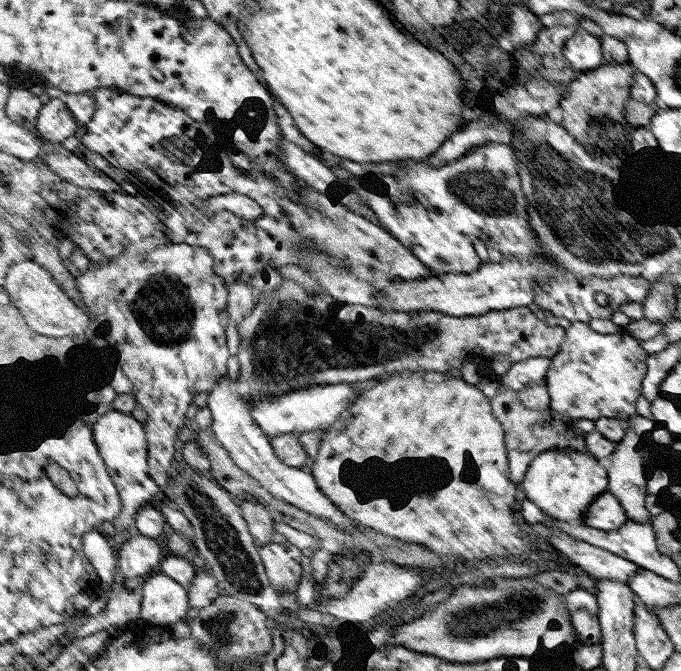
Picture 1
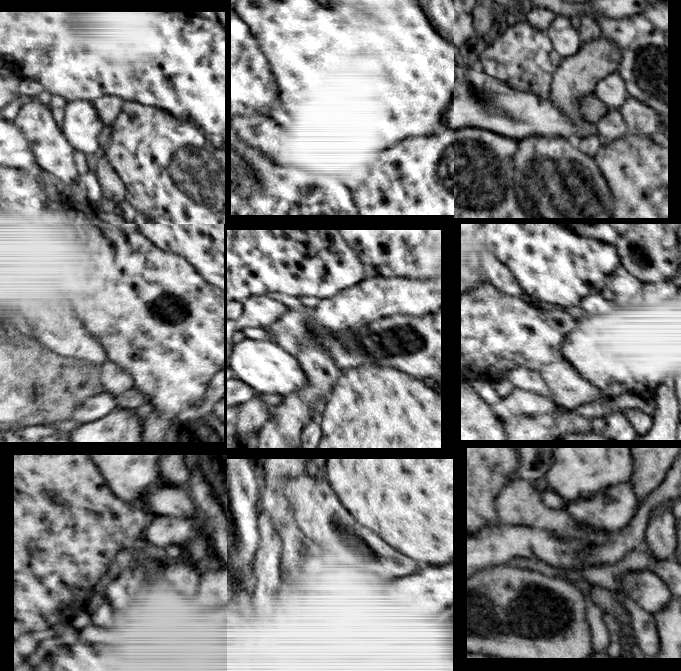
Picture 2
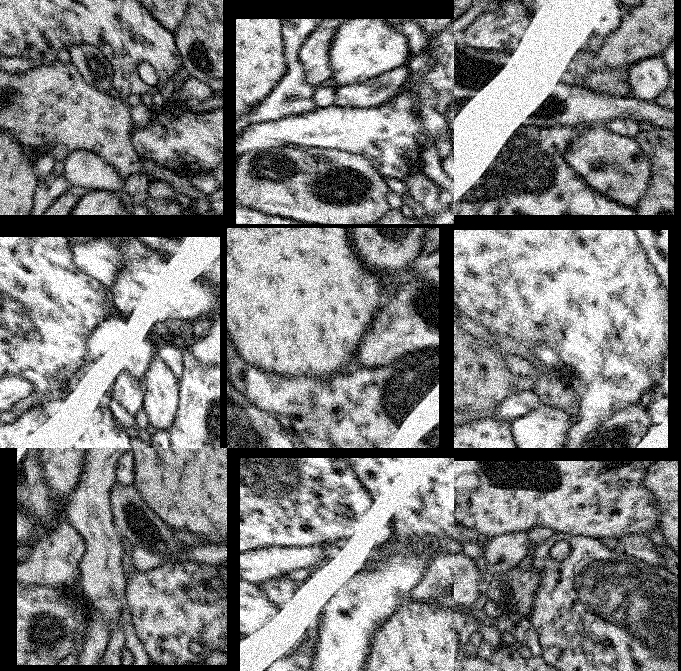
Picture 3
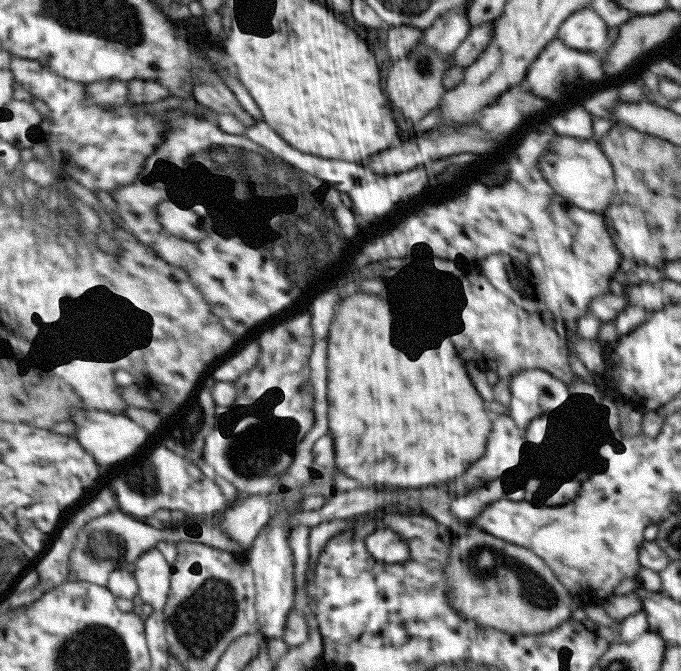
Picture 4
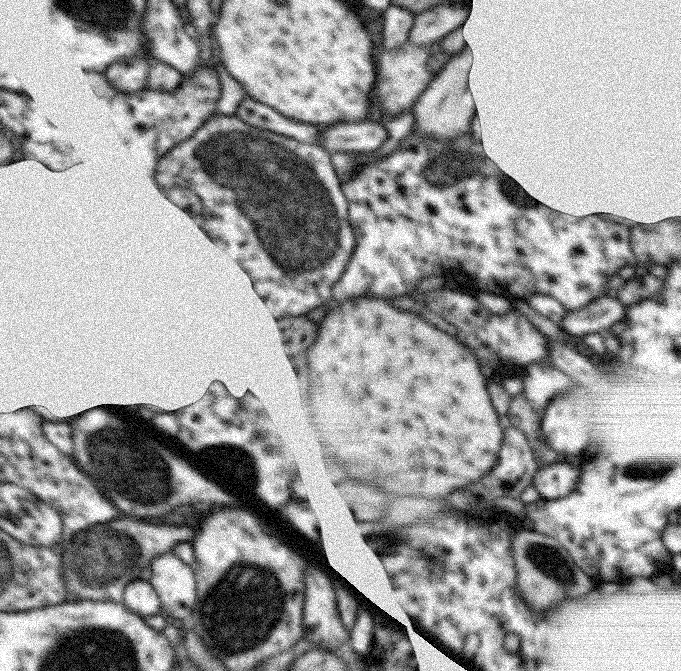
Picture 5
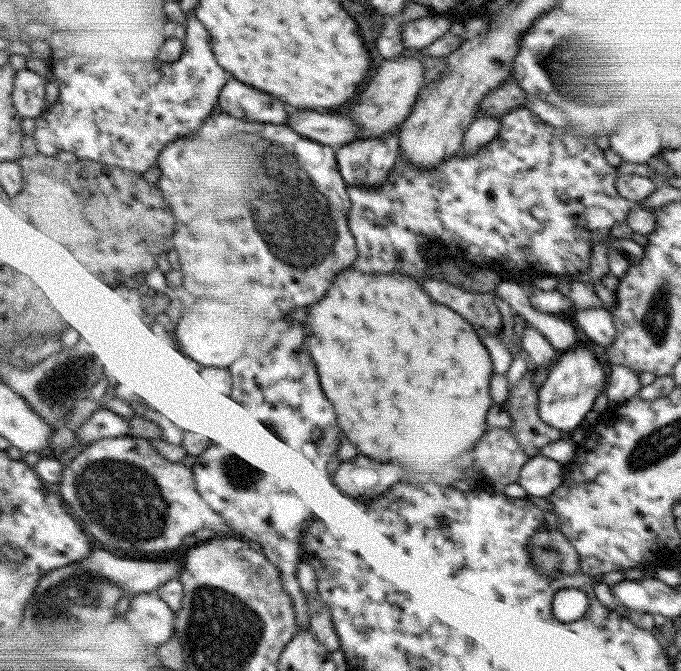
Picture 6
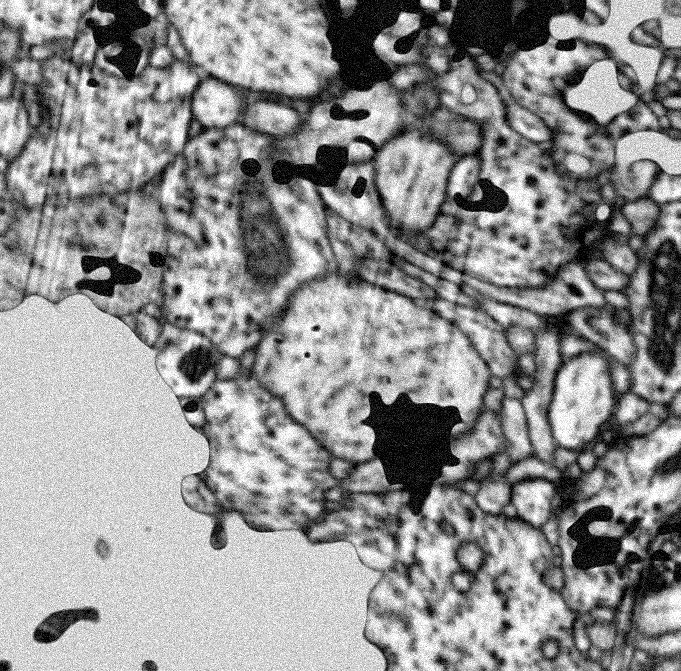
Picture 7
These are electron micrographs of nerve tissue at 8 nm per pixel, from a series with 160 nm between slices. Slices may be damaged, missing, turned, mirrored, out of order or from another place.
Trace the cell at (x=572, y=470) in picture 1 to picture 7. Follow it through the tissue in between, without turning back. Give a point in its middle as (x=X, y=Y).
(x=582, y=402)

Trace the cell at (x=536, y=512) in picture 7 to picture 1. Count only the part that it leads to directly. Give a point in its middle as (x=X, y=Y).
(x=607, y=515)

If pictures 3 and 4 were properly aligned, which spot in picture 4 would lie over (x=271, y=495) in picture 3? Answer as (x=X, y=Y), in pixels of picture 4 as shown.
(x=313, y=263)

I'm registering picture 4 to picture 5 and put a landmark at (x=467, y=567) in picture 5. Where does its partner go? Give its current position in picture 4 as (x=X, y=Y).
(x=422, y=553)

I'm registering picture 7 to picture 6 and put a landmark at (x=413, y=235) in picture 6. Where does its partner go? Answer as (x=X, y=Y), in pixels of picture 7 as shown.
(x=393, y=261)

